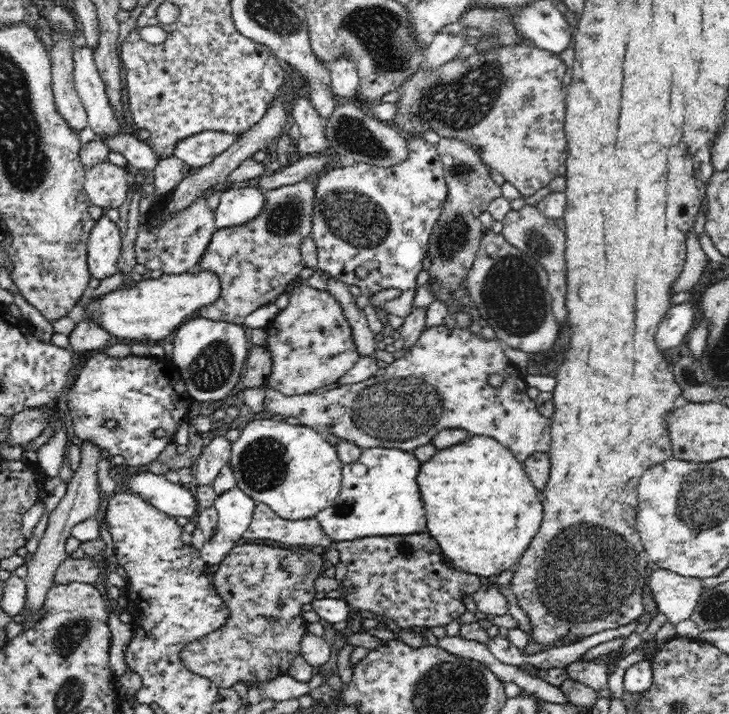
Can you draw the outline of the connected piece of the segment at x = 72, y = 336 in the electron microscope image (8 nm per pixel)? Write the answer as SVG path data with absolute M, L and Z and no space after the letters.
M93 320L79 322L68 335L69 348L77 352L102 350L108 344L111 334L98 326Z

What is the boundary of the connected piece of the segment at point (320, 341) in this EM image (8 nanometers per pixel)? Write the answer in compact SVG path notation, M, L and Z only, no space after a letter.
M305 282L296 286L288 295L288 306L279 310L266 327L266 347L271 356L271 371L266 385L286 396L296 396L336 383L360 360L360 356L353 341L351 326L335 296L327 290L316 290Z

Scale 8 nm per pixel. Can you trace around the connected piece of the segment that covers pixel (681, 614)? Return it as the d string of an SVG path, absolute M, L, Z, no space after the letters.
M659 568L649 574L646 586L652 590L659 612L677 625L691 618L703 591L700 581Z

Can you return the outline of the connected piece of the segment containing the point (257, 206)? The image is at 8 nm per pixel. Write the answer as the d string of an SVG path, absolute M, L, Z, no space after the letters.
M253 183L230 186L221 191L219 197L219 205L215 210L217 229L250 224L265 205L262 191Z

